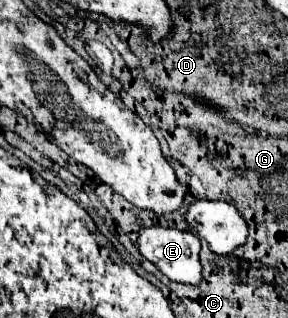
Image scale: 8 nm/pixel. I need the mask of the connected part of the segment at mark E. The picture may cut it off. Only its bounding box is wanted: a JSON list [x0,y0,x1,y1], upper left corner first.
[138,227,202,283]

